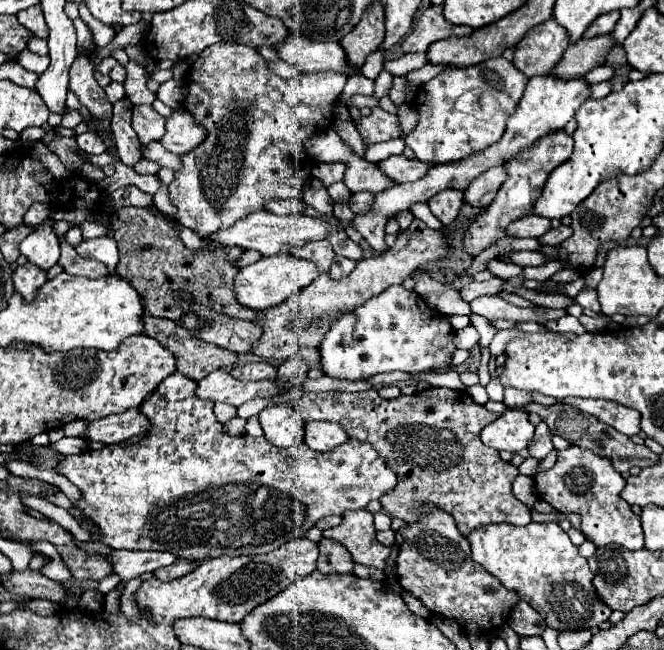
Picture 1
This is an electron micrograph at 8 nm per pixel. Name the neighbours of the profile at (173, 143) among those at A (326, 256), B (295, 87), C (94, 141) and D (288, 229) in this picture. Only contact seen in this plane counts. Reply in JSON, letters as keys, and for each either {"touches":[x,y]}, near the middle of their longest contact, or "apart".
{"A":"apart","B":{"touches":[201,124]},"C":"apart","D":"apart"}

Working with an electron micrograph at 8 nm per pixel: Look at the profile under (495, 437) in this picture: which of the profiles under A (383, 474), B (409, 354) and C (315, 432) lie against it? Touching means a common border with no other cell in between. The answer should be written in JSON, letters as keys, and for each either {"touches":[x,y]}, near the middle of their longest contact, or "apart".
{"A":"apart","B":"apart","C":"apart"}

